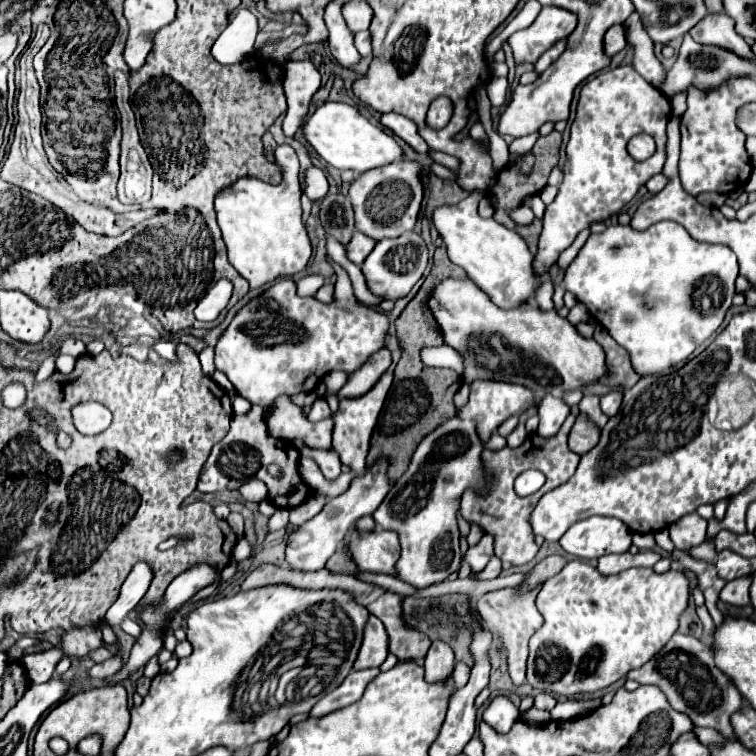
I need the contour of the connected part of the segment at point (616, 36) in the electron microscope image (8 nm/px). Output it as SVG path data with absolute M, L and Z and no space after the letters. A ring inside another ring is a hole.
M614 25L612 27L612 55L620 53L626 47L626 31L622 25Z

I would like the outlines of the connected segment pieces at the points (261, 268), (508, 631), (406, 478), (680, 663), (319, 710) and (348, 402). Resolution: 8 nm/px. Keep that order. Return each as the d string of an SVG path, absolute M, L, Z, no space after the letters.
M282 171L280 185L242 177L216 195L214 205L228 249L228 261L250 283L250 289L258 289L278 277L290 277L306 269L312 247L302 223L300 195L298 171Z
M522 587L505 588L499 591L493 591L479 598L476 604L477 611L490 627L492 635L496 639L502 641L504 649L506 649L506 657L508 657L508 667L510 667L510 677L512 683L518 687L526 681L526 659L528 659L528 639L536 633L536 629L540 629L542 625L542 615L536 609L536 595L538 595L541 587L528 592Z
M462 385L454 397L454 405L456 405L454 417L444 421L444 425L436 427L436 431L428 433L428 437L424 437L424 441L420 441L420 445L416 447L416 453L412 455L408 469L404 471L404 475L400 479L396 479L396 483L392 485L386 499L372 515L376 525L398 533L400 545L402 545L402 555L396 563L398 579L414 585L416 589L444 581L450 573L460 569L462 557L460 557L460 543L458 543L460 531L458 531L458 517L456 517L458 509L460 509L460 497L466 489L472 489L476 495L488 493L488 487L486 487L488 473L486 473L486 467L482 461L484 443L480 441L480 437L476 433L476 421L460 419L460 415L458 415L466 403L468 403L468 385Z
M676 633L668 645L646 665L628 673L628 679L634 679L642 685L656 685L666 695L672 709L686 713L696 727L712 727L722 731L728 737L734 737L730 727L730 715L742 707L742 695L730 677L720 673L714 663L714 653L710 645L704 645L692 635Z
M366 669L366 671L352 671L344 683L340 687L336 687L334 691L326 693L310 711L312 717L322 717L328 715L336 709L342 709L354 701L358 701L368 685L368 681L372 681L376 675L380 673L380 669Z
M386 373L384 377L380 377L380 381L362 397L352 397L352 399L342 399L338 413L334 413L334 433L332 433L332 447L338 453L340 461L344 465L348 465L354 473L362 473L366 469L366 455L368 455L368 445L372 439L372 431L376 427L378 415L382 411L386 393L390 389L392 377Z

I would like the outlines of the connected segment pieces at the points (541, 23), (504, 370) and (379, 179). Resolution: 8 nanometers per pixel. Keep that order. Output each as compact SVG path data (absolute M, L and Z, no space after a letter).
M542 7L536 21L522 31L510 35L508 43L516 63L536 63L538 57L556 41L566 39L578 23L574 13L560 7Z
M470 279L442 281L434 289L428 307L444 333L446 345L462 353L464 377L468 381L494 379L518 383L532 389L536 397L546 393L562 397L562 393L596 383L608 373L604 349L594 339L582 337L568 319L556 311L544 313L534 303L508 311L500 309Z
M398 161L378 169L370 169L352 181L348 197L356 215L356 229L368 237L380 241L384 237L400 237L406 231L412 231L420 213L424 199L422 169L418 161Z

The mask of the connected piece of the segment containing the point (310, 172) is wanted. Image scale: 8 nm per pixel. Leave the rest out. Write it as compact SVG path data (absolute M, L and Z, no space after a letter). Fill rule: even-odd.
M310 165L304 169L304 195L312 201L312 203L318 203L324 199L324 195L328 193L328 181L326 181L326 175L322 169Z

